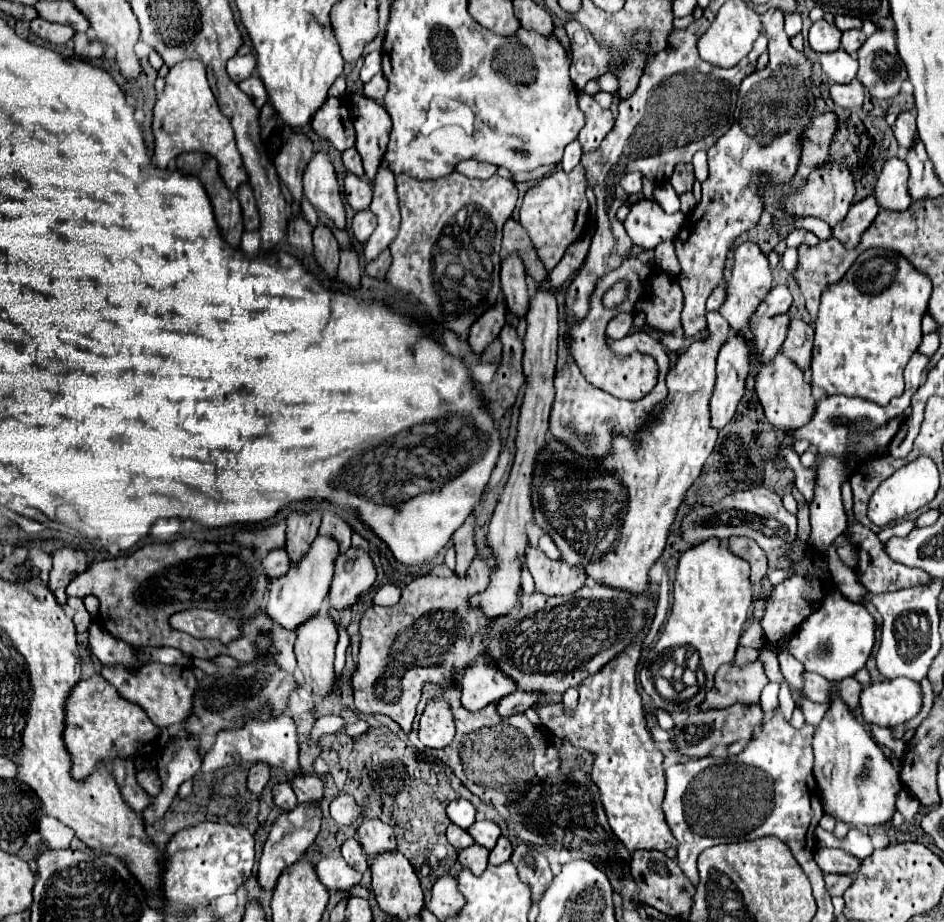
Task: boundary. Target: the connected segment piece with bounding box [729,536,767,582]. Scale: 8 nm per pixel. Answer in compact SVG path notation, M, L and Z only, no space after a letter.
M733 536L733 538L729 538L729 548L733 554L737 554L739 558L743 558L751 564L751 582L765 578L767 556L753 540L749 540L745 536Z

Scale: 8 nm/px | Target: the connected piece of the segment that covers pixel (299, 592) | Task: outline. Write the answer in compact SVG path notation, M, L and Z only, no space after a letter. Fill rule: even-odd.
M317 534L317 538L313 540L313 546L309 546L309 550L305 552L305 558L301 558L297 566L291 566L291 570L285 576L271 580L271 590L267 598L267 614L289 630L295 630L309 616L317 614L323 598L329 594L329 582L335 574L337 556L339 556L337 540Z

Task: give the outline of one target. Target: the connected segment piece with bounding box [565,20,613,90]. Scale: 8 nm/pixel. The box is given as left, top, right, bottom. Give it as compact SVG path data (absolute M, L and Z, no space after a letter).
M577 20L565 24L567 36L571 40L571 80L581 90L589 80L603 76L609 70L613 54L599 46L589 30Z

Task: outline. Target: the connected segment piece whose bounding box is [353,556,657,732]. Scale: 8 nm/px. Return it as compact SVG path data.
M475 556L465 576L457 576L447 564L435 564L429 574L413 578L401 594L401 600L395 606L369 606L361 618L361 650L357 660L357 670L353 674L353 696L355 710L363 714L385 714L395 720L405 732L411 732L411 722L415 718L415 706L421 698L425 684L437 684L441 688L453 686L465 670L469 662L481 654L481 650L489 650L489 658L517 682L517 690L537 690L543 694L563 694L571 686L579 686L587 676L593 676L601 670L609 660L613 660L621 650L625 650L645 628L649 618L649 608L653 598L657 596L657 584L649 582L647 592L633 594L629 590L617 590L613 586L605 586L601 582L591 582L581 586L575 594L553 596L533 592L525 594L521 590L519 608L513 614L505 614L505 618L493 618L493 622L485 622L485 614L481 610L473 610L469 606L469 598L473 594L481 594L489 586L489 566L481 556Z

